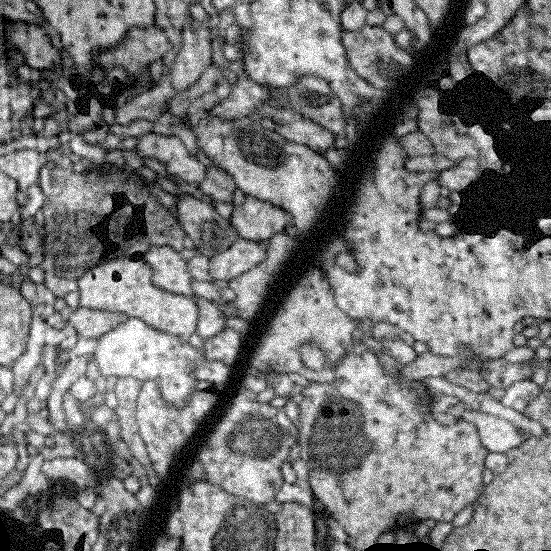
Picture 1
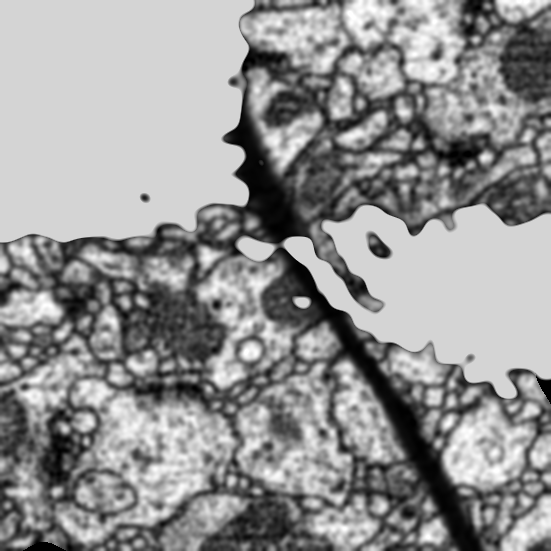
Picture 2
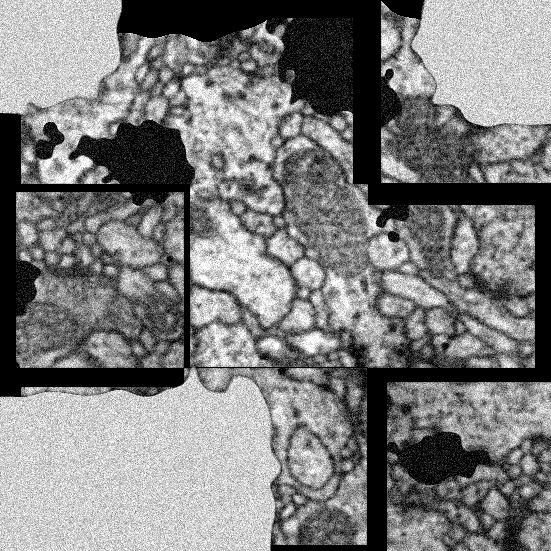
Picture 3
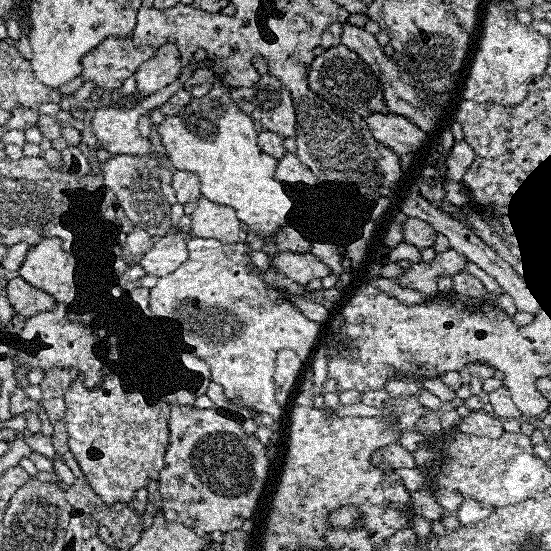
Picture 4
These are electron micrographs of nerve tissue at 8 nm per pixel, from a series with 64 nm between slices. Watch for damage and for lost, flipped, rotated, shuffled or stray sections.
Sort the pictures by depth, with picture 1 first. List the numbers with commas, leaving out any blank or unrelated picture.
1, 3, 4, 2

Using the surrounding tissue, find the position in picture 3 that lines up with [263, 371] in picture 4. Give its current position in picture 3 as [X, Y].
[279, 446]

